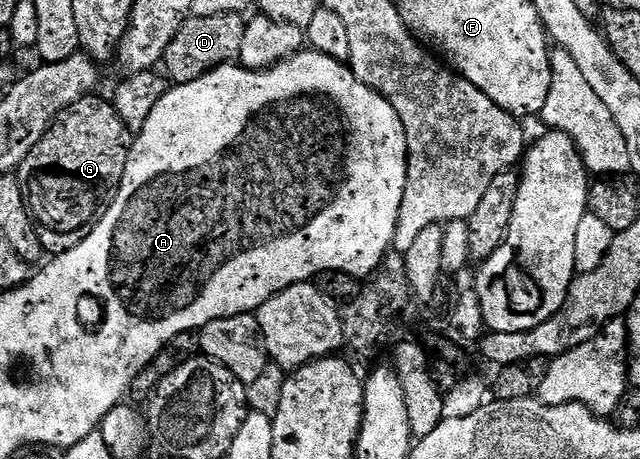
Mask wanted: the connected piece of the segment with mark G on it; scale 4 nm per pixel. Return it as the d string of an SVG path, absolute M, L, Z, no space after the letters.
M89 95L78 99L73 105L66 107L66 111L59 113L46 135L42 135L30 155L26 155L18 170L20 186L34 219L38 239L42 239L42 247L52 255L78 247L78 243L82 243L82 239L86 239L90 231L94 231L94 227L102 223L102 215L110 211L110 203L114 203L126 175L126 163L130 159L134 135L119 117L113 102L108 99L103 101L96 96Z

